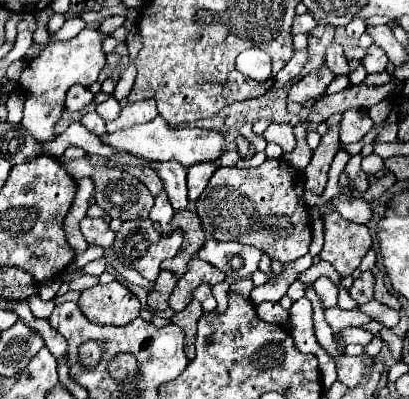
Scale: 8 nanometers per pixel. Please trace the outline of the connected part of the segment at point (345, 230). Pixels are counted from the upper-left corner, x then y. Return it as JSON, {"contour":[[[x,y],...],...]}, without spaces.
{"contour":[[[337,212],[325,218],[325,243],[319,255],[331,262],[341,276],[351,274],[361,264],[369,246],[371,236],[367,226],[347,222]]]}

